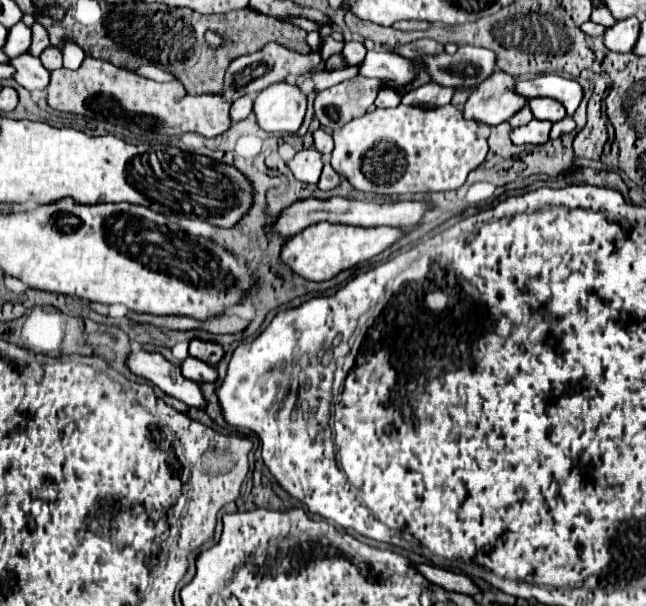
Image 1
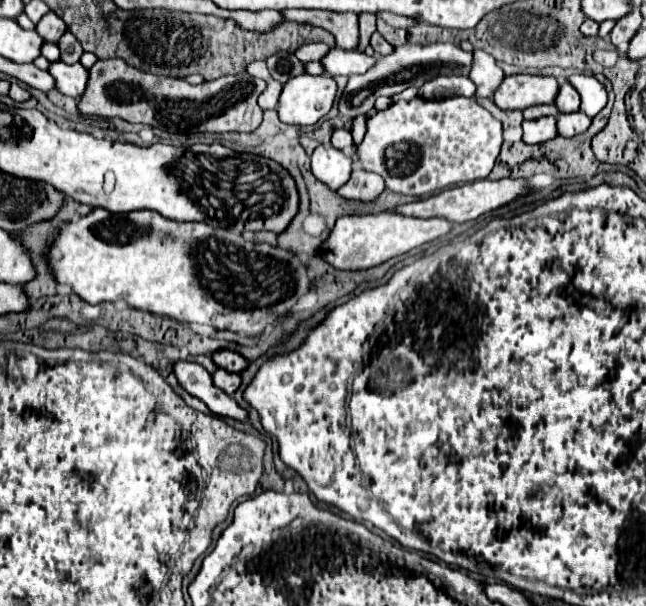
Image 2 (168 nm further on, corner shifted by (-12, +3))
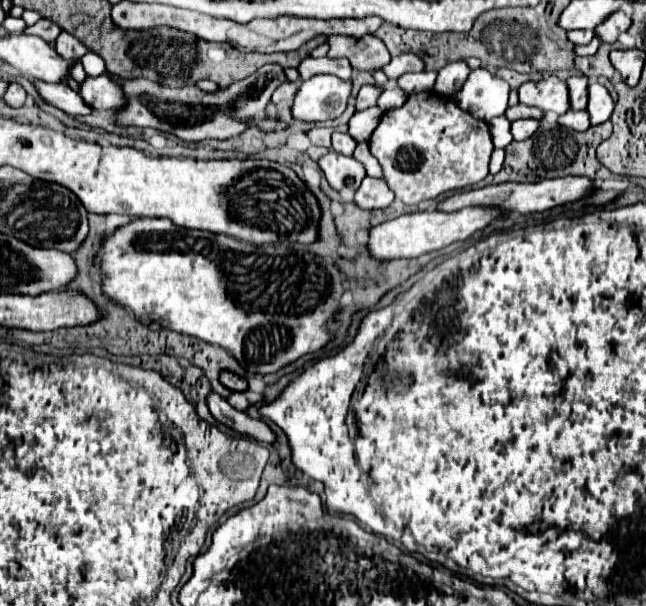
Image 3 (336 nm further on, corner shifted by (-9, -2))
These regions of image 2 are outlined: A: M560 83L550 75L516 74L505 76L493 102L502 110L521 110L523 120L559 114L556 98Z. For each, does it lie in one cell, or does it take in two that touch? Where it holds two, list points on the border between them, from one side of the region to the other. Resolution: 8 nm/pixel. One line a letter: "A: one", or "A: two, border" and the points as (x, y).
A: two, border (554, 104), (534, 104), (526, 106), (521, 110)

